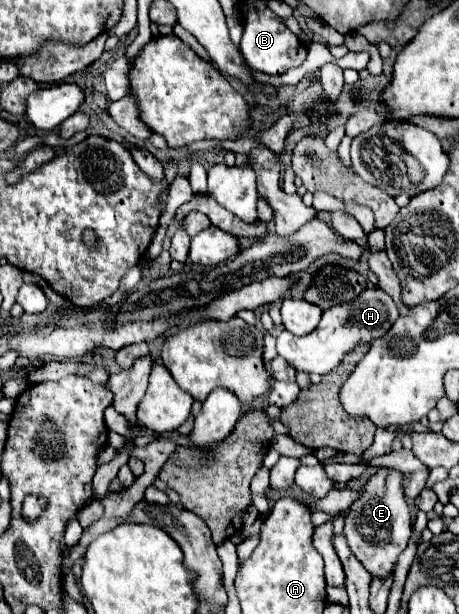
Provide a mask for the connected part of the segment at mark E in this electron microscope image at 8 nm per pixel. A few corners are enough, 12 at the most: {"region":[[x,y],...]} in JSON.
{"region":[[380,467],[346,513],[348,545],[386,577],[412,535],[406,475]]}

